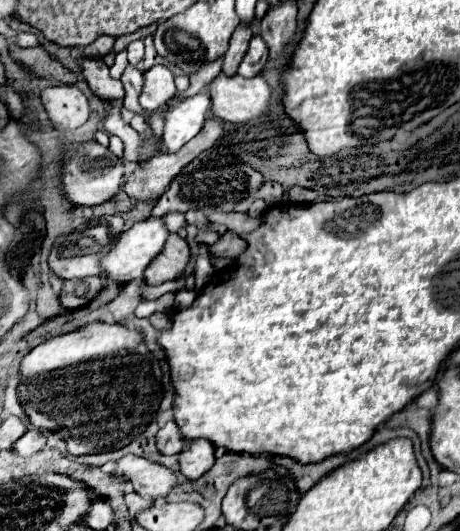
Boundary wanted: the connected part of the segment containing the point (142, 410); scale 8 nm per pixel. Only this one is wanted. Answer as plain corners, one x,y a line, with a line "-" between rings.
88,323
74,333
48,339
24,357
20,371
22,381
18,385
18,395
30,423
38,429
50,429
62,437
72,455
104,453
126,447
146,431
164,397
164,373
160,363
148,351
144,335
120,323

